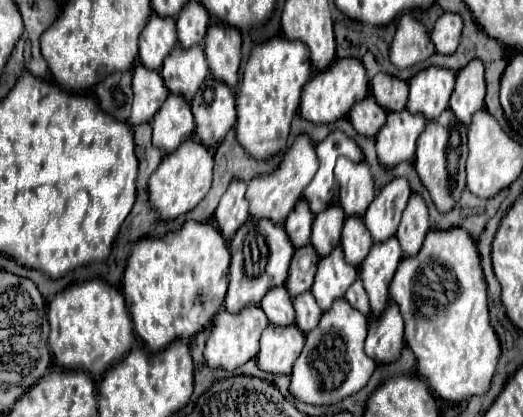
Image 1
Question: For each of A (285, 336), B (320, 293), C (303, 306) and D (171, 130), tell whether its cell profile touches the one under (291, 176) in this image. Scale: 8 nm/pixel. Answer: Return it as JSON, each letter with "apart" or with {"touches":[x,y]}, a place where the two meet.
{"A":"apart","B":"apart","C":"apart","D":"apart"}

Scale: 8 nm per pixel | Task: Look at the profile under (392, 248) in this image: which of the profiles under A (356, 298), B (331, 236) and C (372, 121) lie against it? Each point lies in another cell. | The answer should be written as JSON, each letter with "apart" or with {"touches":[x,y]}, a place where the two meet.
{"A":{"touches":[367,294]},"B":"apart","C":"apart"}

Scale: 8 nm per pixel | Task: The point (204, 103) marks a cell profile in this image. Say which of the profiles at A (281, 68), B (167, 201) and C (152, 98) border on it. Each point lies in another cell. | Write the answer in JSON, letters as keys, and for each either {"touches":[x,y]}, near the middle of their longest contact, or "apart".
{"A":{"touches":[235,108]},"B":{"touches":[202,143]},"C":"apart"}

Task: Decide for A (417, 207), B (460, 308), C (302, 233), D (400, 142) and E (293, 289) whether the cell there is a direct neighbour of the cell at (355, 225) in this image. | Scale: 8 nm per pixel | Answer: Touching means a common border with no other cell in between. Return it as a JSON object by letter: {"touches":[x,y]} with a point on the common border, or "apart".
{"A":"apart","B":"apart","C":"apart","D":"apart","E":"apart"}

